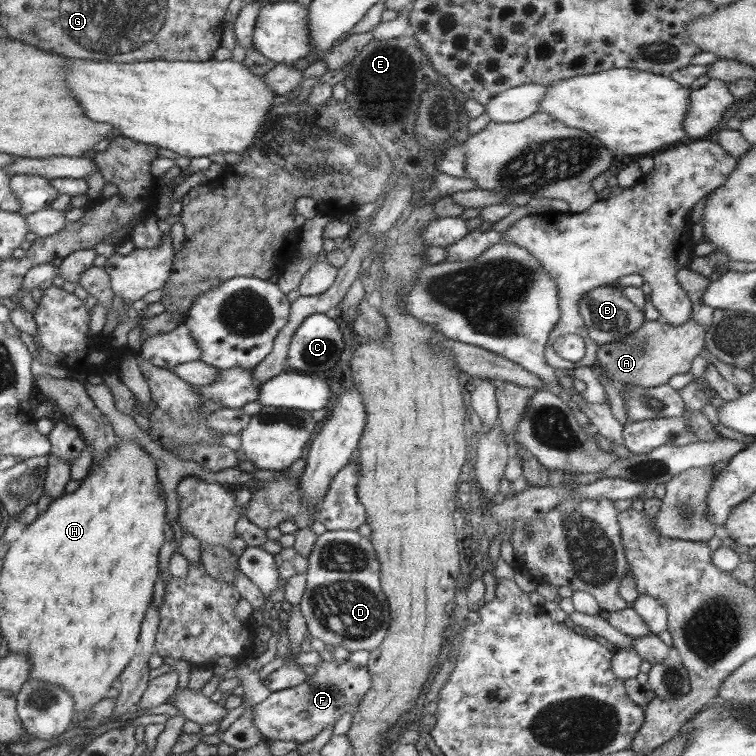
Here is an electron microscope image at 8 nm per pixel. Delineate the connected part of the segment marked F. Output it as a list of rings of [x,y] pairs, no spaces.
[[[322,661],[316,669],[312,676],[306,678],[305,684],[271,692],[261,703],[253,705],[253,724],[264,740],[305,743],[319,735],[327,724],[335,723],[341,714],[357,707],[372,686],[368,668],[356,663]]]

